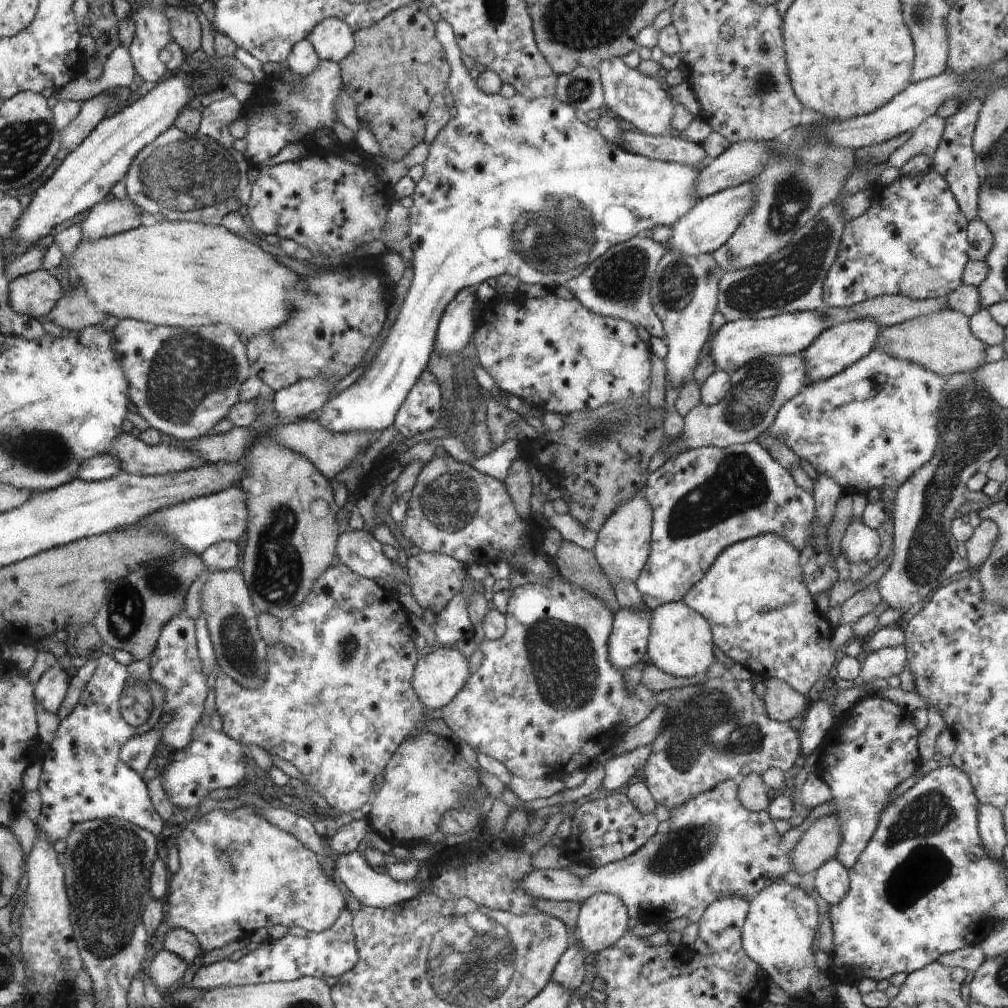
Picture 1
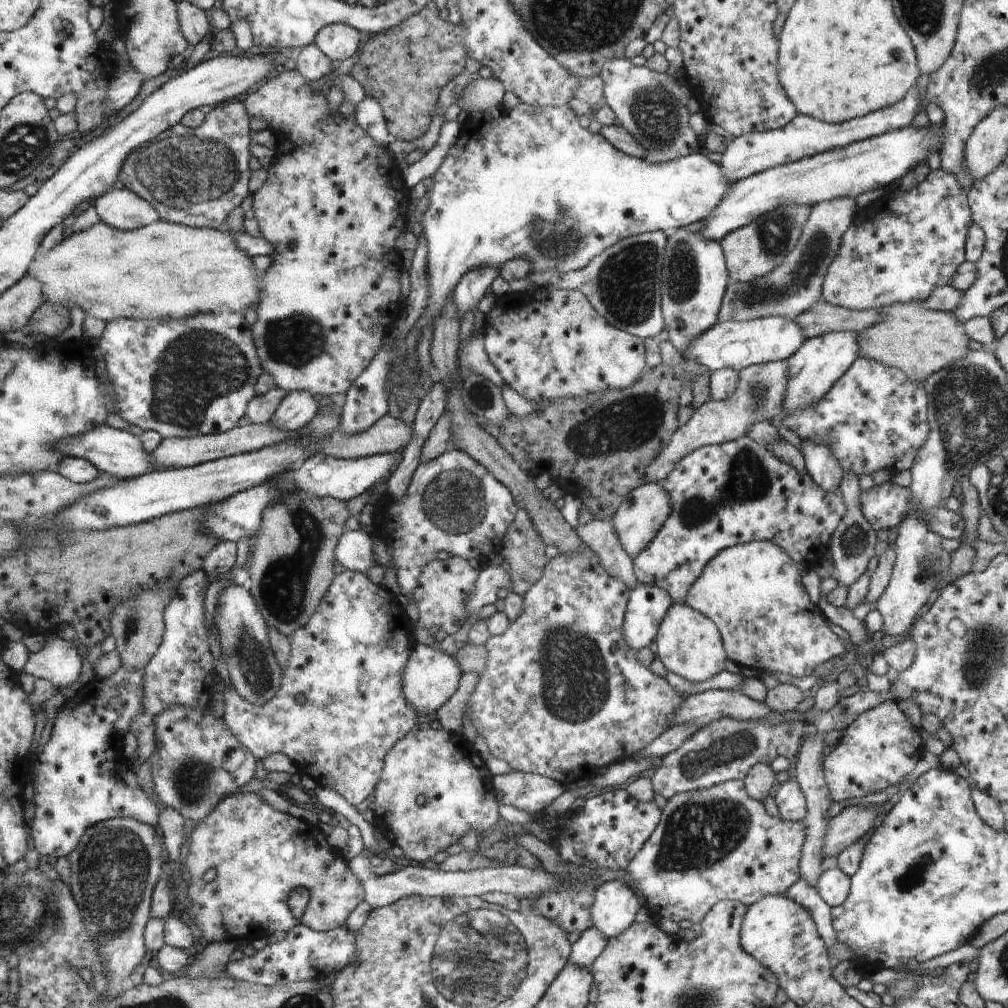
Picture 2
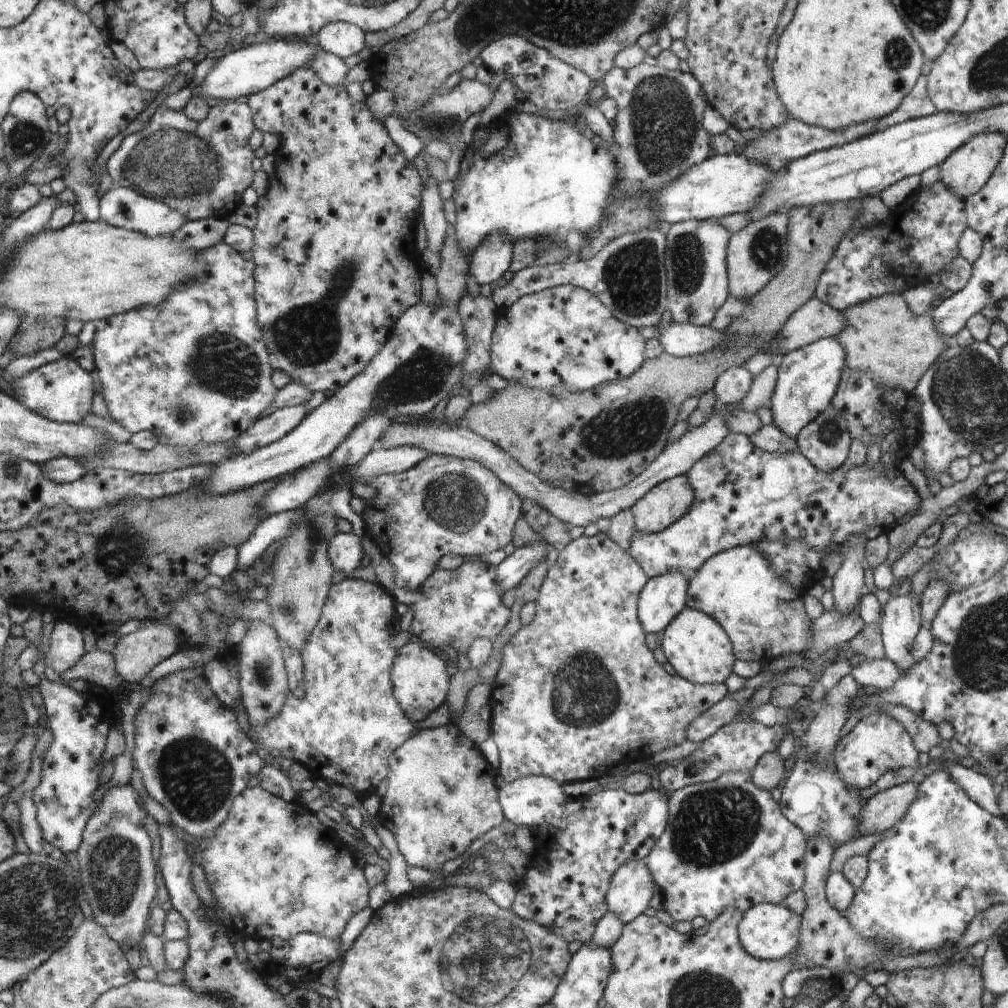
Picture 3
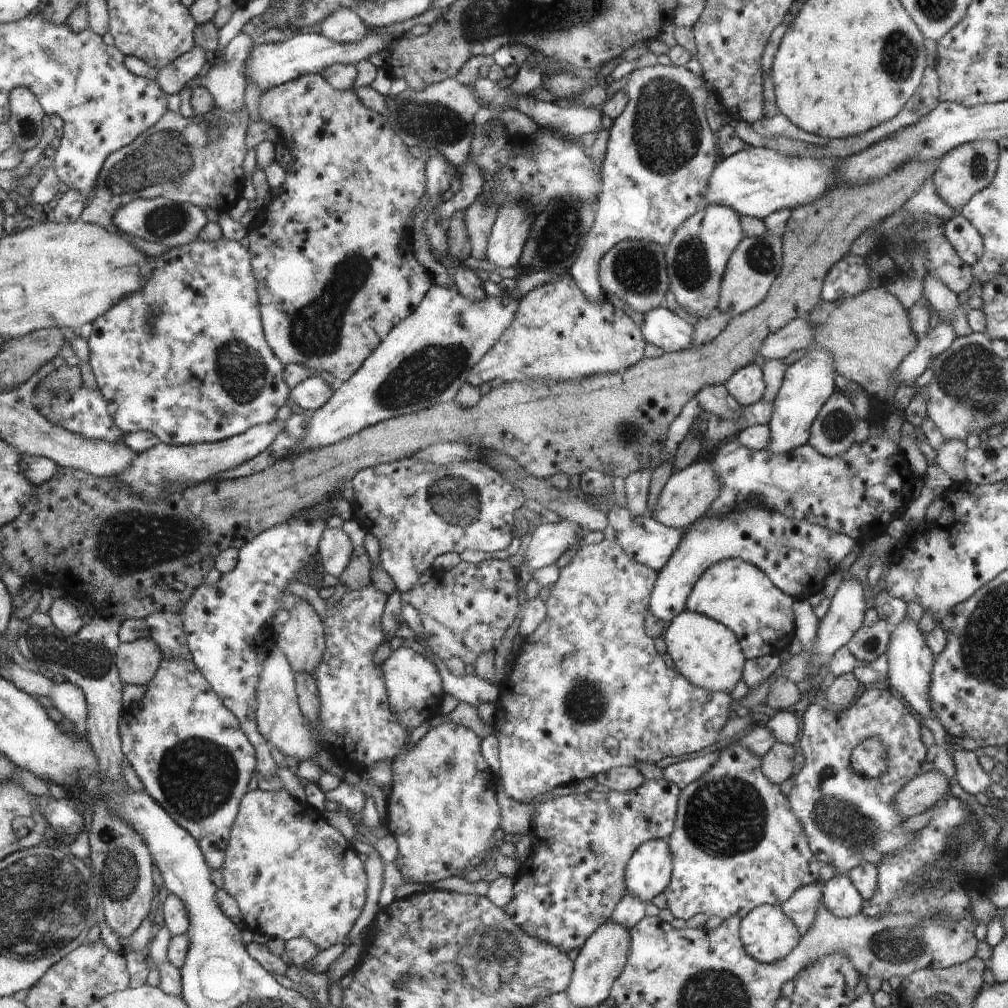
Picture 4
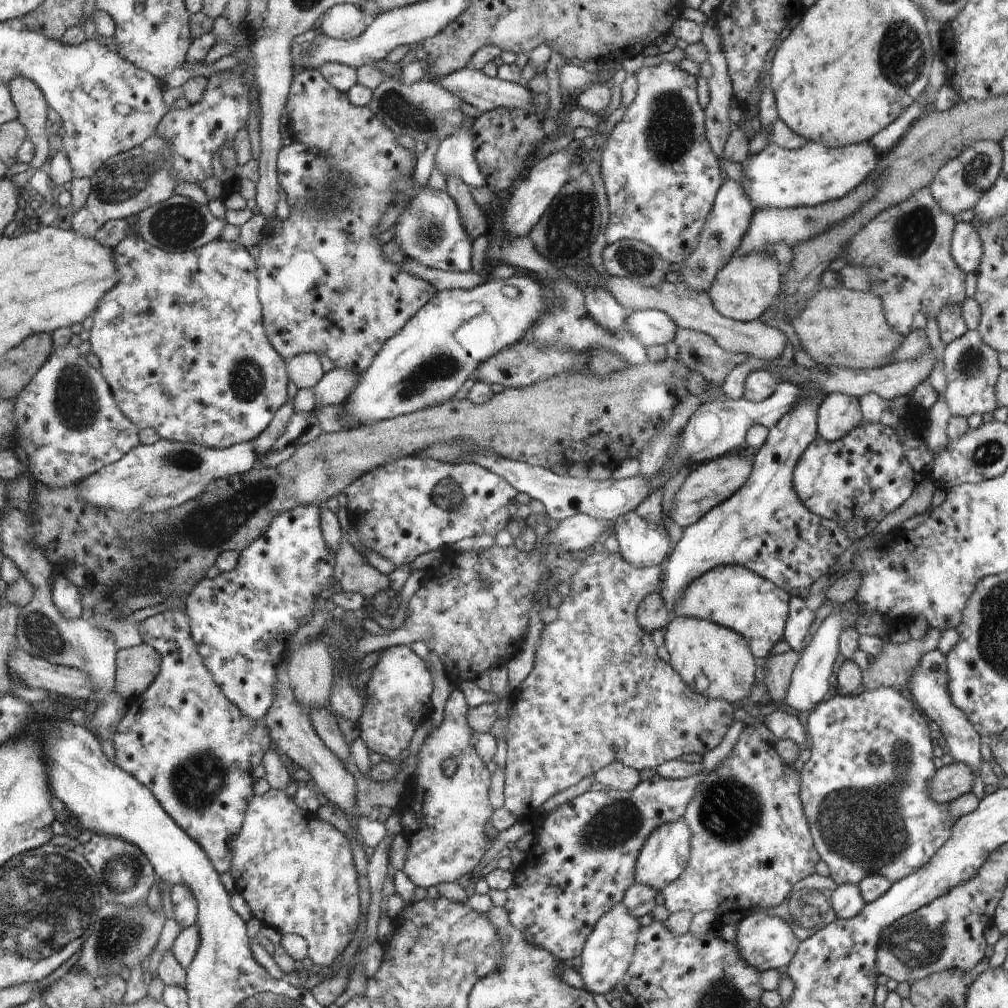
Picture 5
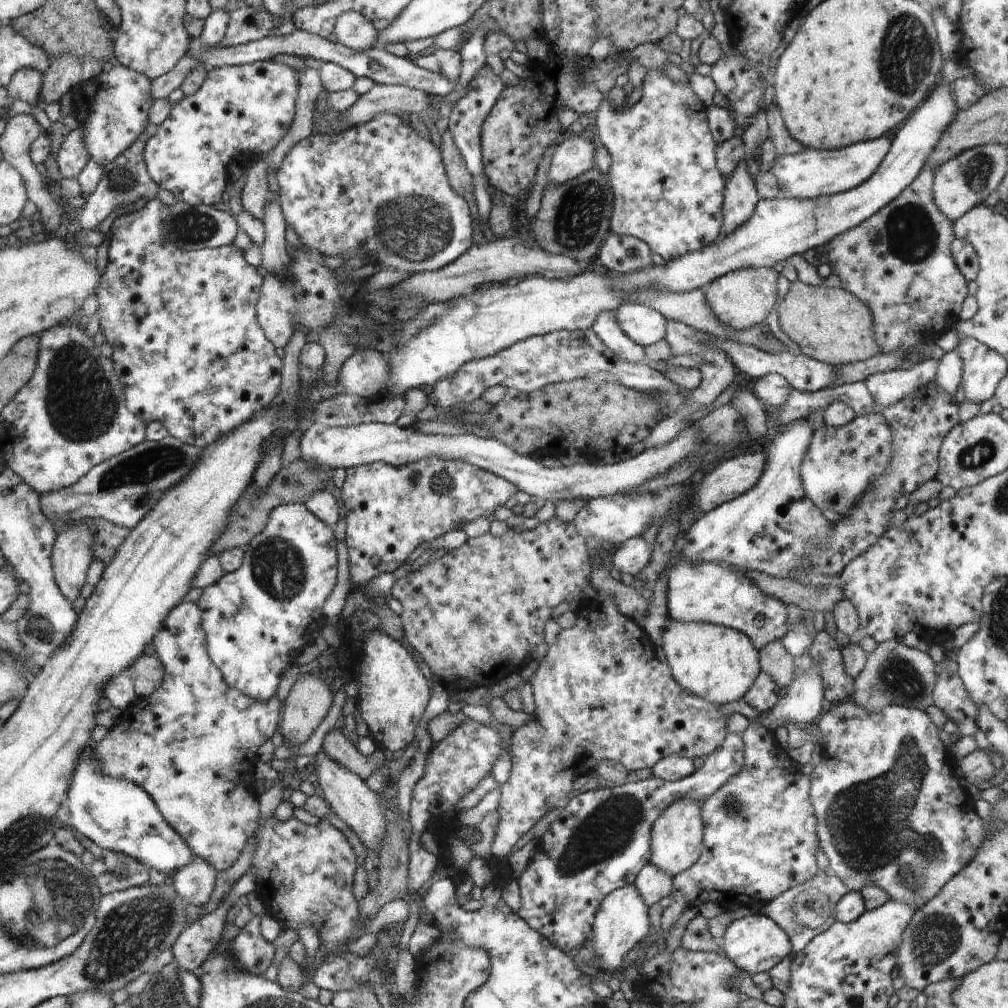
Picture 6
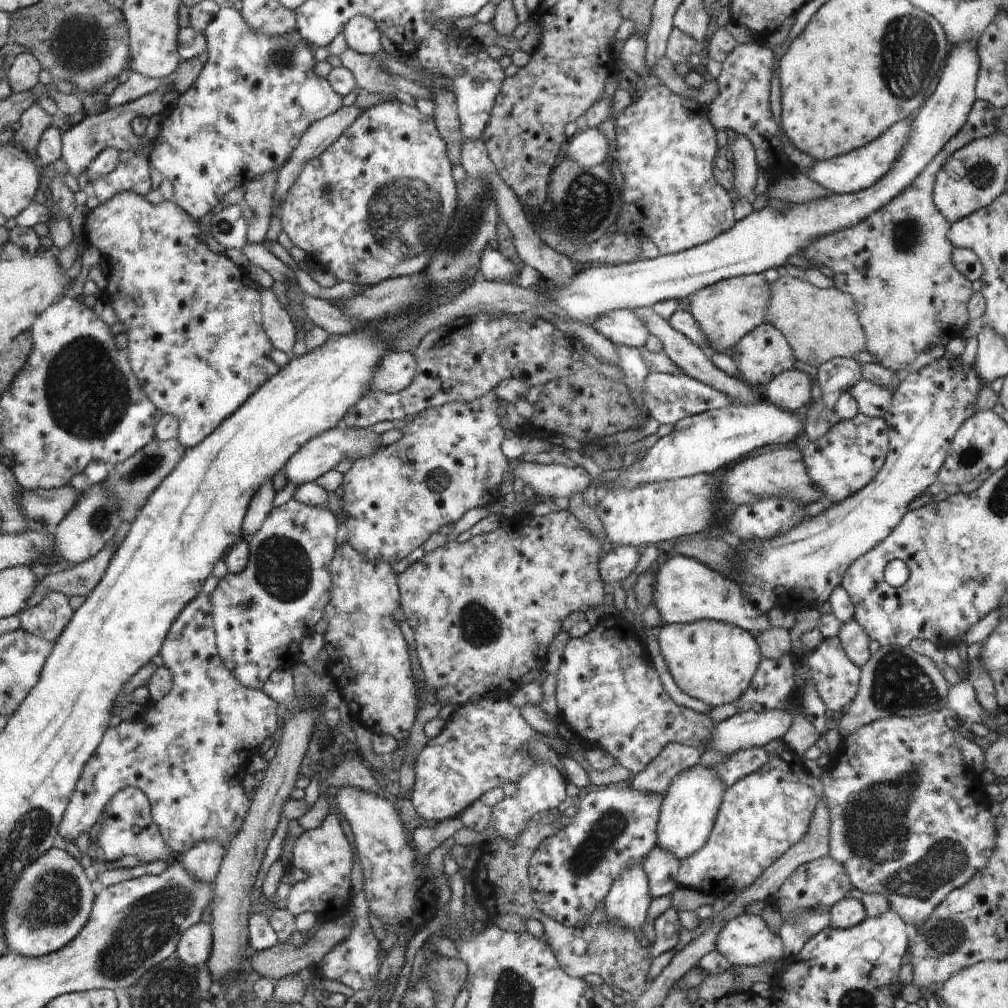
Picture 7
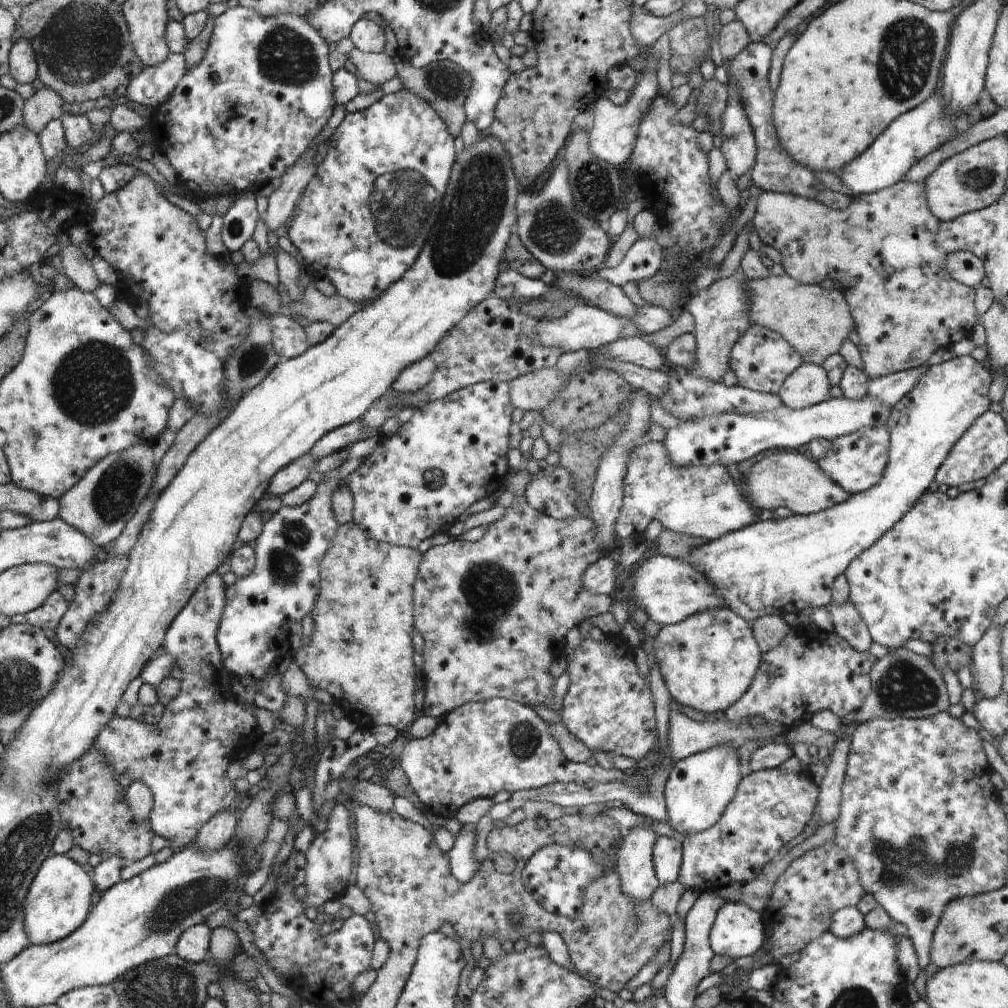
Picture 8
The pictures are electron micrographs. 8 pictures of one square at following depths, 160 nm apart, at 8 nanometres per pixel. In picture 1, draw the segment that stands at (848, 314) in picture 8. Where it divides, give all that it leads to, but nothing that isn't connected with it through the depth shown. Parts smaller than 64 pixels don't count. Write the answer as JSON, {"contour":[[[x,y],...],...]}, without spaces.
{"contour":[[[946,308],[883,328],[873,348],[885,351],[894,358],[919,364],[934,374],[949,377],[954,373],[967,373],[980,368],[985,364],[988,346],[970,330],[969,317]]]}

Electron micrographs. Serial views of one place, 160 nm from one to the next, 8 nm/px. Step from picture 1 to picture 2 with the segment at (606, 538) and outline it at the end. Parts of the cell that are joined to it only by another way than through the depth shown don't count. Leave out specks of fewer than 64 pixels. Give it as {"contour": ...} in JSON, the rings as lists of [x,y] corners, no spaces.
{"contour":[[[644,482],[625,498],[612,520],[624,550],[632,559],[646,546],[652,544],[653,538],[657,536],[667,519],[670,518],[672,508],[673,500],[669,492],[658,483]]]}

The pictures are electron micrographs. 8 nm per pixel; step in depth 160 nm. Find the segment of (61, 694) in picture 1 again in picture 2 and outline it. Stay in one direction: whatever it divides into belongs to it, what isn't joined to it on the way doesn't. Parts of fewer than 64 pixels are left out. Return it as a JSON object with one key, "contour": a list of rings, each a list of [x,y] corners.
{"contour":[[[56,635],[49,636],[47,645],[37,653],[31,653],[29,664],[26,665],[25,672],[32,672],[38,679],[46,679],[54,683],[59,689],[64,686],[74,684],[74,681],[80,676],[82,666],[82,654],[77,651],[75,642],[72,640],[65,640]]]}

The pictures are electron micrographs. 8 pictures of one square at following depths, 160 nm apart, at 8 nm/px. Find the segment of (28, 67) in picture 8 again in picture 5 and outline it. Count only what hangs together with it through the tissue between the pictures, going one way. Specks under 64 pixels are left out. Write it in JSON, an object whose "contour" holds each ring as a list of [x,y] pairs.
{"contour":[[[17,76],[11,89],[19,119],[29,128],[29,138],[37,146],[37,155],[31,165],[42,168],[50,160],[49,100],[37,81],[27,76]]]}

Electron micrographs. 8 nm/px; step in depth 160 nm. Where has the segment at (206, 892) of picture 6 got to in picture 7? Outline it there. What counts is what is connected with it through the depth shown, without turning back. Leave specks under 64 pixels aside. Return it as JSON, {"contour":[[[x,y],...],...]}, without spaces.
{"contour":[[[208,839],[188,848],[181,862],[189,873],[198,877],[202,882],[212,883],[221,868],[225,851],[224,842]]]}

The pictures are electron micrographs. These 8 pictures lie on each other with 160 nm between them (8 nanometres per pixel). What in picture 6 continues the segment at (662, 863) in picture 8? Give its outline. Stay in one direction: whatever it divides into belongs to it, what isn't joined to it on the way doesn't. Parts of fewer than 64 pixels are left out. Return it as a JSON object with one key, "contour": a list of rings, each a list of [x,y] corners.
{"contour":[[[649,863],[642,868],[634,882],[647,906],[658,903],[660,898],[671,894],[673,878],[671,874],[661,871],[655,864]]]}

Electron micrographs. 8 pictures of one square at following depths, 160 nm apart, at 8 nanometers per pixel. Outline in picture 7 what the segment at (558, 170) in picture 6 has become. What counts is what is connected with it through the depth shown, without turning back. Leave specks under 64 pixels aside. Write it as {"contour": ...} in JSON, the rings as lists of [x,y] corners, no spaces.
{"contour":[[[589,127],[568,139],[562,156],[570,157],[583,167],[602,165],[610,160],[608,145],[608,139],[598,127]]]}

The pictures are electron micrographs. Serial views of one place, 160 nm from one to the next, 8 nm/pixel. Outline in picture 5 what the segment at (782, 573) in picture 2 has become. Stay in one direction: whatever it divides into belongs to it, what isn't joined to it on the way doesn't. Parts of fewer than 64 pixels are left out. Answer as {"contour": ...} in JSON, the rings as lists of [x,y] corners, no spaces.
{"contour":[[[724,565],[690,581],[671,612],[681,617],[704,619],[737,631],[746,638],[752,653],[764,660],[784,636],[790,594],[769,579],[740,565]]]}

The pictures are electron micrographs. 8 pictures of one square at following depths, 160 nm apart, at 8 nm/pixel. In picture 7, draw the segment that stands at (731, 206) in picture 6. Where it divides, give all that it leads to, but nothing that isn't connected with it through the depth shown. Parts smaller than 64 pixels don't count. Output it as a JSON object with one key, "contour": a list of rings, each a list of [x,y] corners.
{"contour":[[[737,135],[728,145],[734,159],[734,193],[736,199],[744,197],[750,200],[758,178],[757,154],[754,154],[752,143],[744,135]]]}

